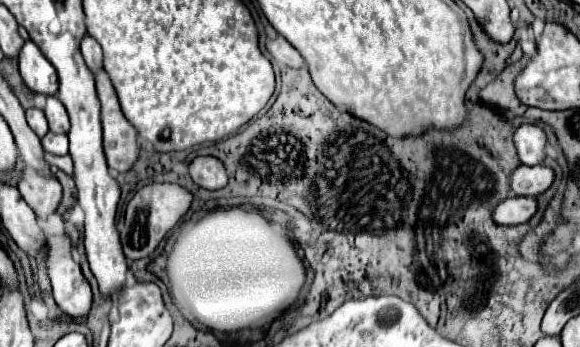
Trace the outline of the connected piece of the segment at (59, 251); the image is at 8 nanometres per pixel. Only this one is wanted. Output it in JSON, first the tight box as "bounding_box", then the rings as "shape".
{"bounding_box":[48,235,92,317],"shape":[[[66,235],[48,237],[48,275],[56,305],[68,317],[86,317],[92,307],[92,289],[82,269],[70,257],[70,239]]]}

